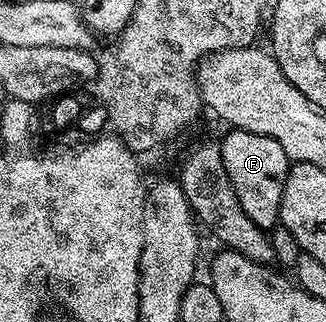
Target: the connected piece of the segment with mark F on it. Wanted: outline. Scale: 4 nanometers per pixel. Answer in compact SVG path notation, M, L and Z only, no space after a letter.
M234 129L226 133L228 135L221 139L223 160L229 173L229 181L233 181L237 201L241 201L241 209L249 213L249 221L253 221L253 225L264 229L274 228L279 223L281 197L291 160L287 158L285 149L281 149L277 141L273 141L273 137L261 137L261 133Z

